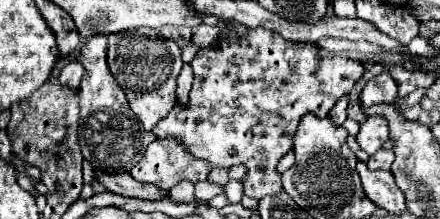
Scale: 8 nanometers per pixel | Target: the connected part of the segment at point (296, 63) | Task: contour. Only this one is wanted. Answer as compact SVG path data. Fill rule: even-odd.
M226 23L226 37L220 35L218 43L200 49L190 65L194 69L194 85L188 105L180 105L176 101L168 117L160 119L152 131L156 137L174 135L176 139L184 141L190 153L210 161L210 167L232 167L240 163L246 165L248 175L242 179L244 195L254 199L282 191L276 165L288 151L292 151L292 139L300 119L306 113L326 117L336 101L350 93L354 83L364 75L364 65L360 61L352 61L340 55L320 55L314 43L292 43L280 37L254 41L252 33L240 37L234 23Z

